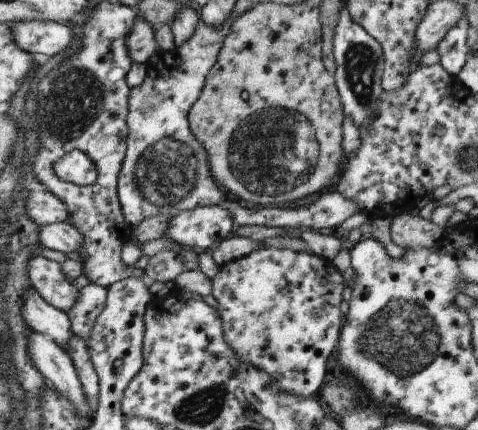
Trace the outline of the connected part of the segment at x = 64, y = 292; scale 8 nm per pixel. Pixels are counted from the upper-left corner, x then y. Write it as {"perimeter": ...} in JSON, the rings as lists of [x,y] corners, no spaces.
{"perimeter":[[[31,256],[26,263],[27,277],[31,287],[53,307],[67,313],[78,291],[72,279],[65,279],[60,265],[42,256]]]}

